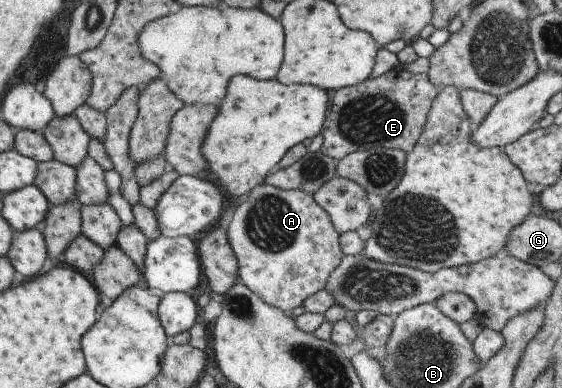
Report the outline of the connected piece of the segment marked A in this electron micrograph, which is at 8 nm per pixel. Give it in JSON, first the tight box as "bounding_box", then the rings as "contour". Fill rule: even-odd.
{"bounding_box":[225,183,343,315],"contour":[[[263,183],[254,187],[232,210],[234,215],[225,233],[238,263],[239,282],[249,291],[267,305],[289,315],[292,309],[302,306],[310,295],[324,289],[328,275],[336,269],[343,254],[339,234],[334,231],[328,213],[310,195],[300,189],[280,190]]]}

